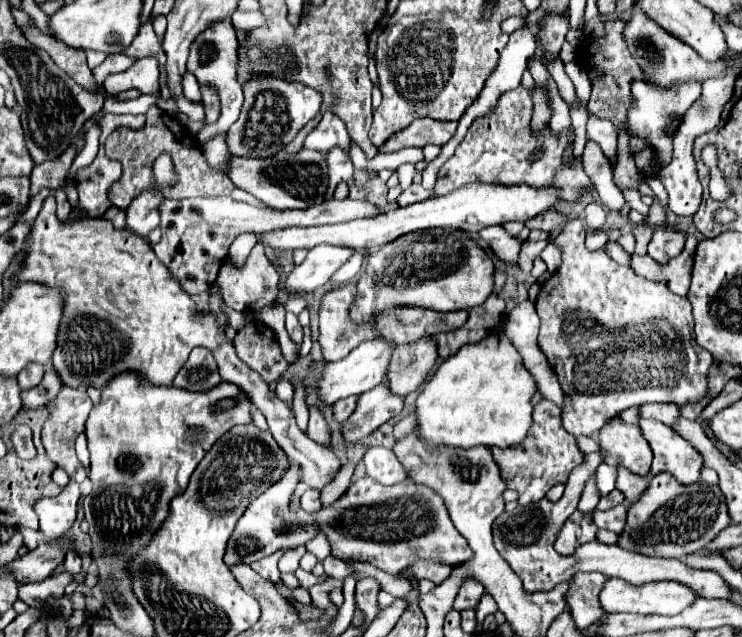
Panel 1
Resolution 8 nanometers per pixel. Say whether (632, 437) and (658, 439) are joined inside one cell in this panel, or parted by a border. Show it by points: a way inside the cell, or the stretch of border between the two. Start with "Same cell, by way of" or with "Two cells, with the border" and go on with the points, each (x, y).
Two cells, with the border (638, 424), (640, 430), (643, 432), (643, 437), (649, 442), (650, 448), (652, 449), (652, 465), (648, 476)

